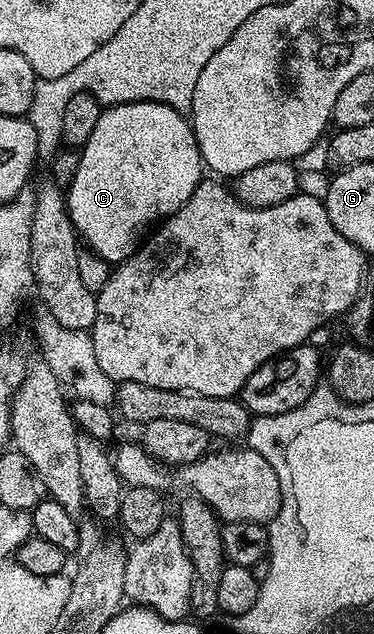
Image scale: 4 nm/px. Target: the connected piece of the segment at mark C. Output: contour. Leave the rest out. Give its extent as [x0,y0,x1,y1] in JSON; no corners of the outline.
[66,101,203,267]

